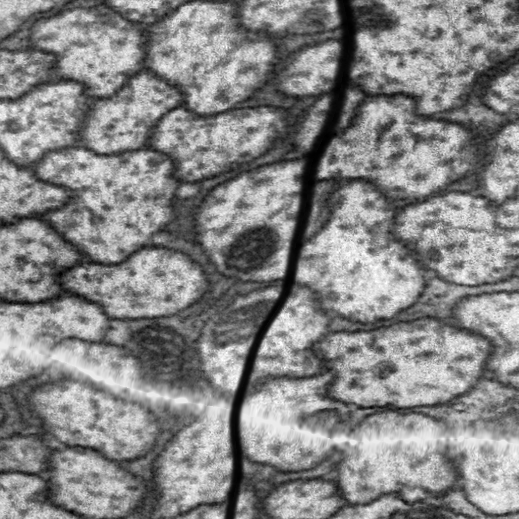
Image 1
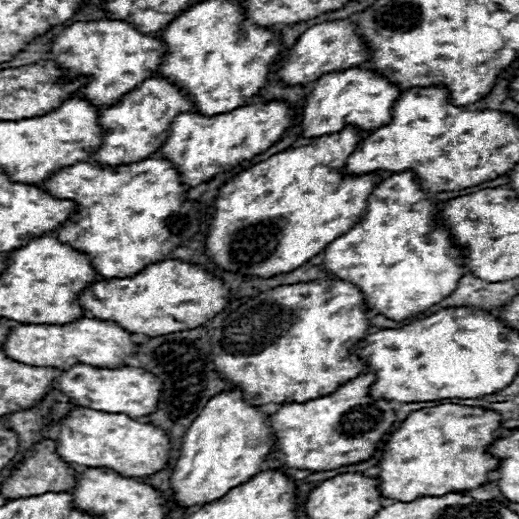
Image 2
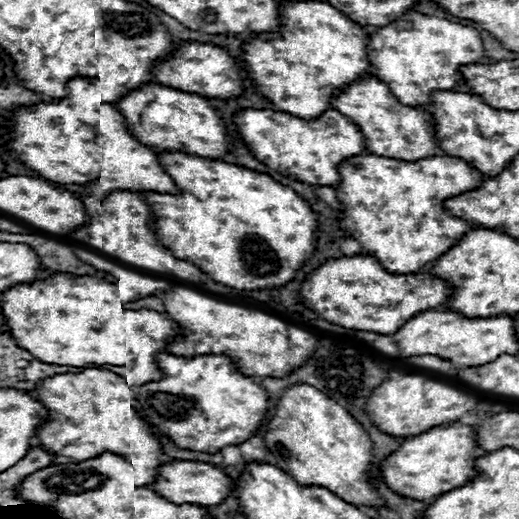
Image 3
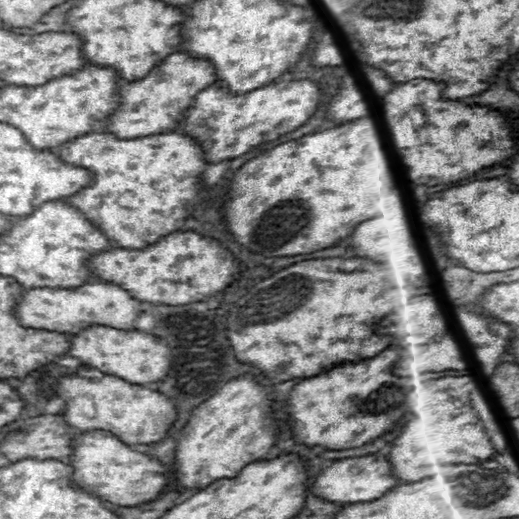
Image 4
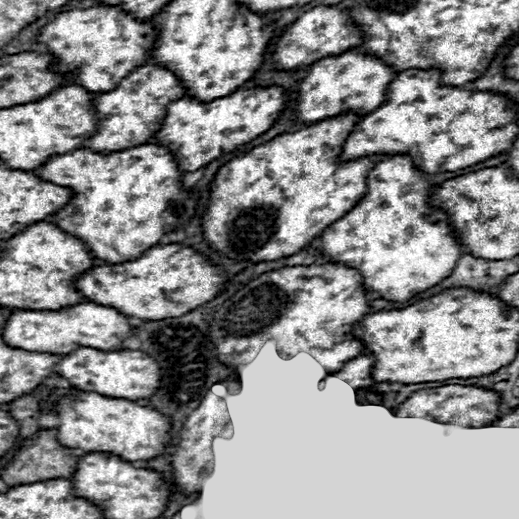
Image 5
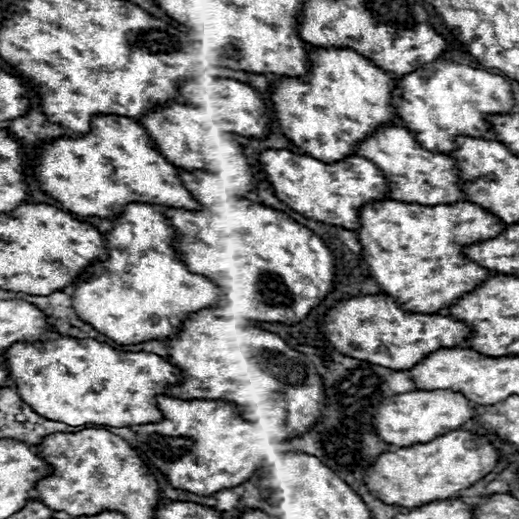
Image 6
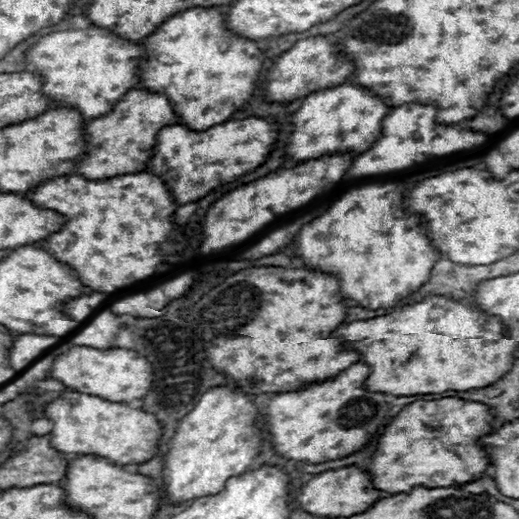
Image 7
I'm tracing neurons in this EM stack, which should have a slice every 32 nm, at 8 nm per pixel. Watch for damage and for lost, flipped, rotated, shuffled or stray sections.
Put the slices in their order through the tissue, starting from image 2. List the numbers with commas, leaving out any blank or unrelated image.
2, 5, 7, 4, 1, 3, 6

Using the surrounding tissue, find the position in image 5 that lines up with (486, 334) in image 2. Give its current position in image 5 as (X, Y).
(490, 313)

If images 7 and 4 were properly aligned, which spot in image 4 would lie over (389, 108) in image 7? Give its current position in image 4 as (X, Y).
(398, 83)

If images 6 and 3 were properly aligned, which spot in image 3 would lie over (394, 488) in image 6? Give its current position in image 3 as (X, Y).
(402, 415)

